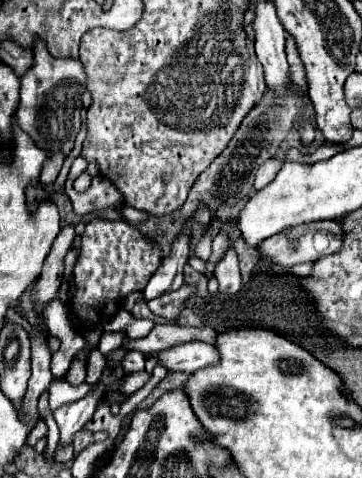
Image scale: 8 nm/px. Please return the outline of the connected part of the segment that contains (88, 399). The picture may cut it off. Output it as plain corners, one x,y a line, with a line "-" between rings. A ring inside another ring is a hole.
96,387
92,393
88,393
84,399
62,405
60,409
54,411
54,419
60,427
60,445
70,445
74,435
84,427
84,423
92,417
98,399
102,397
104,389

